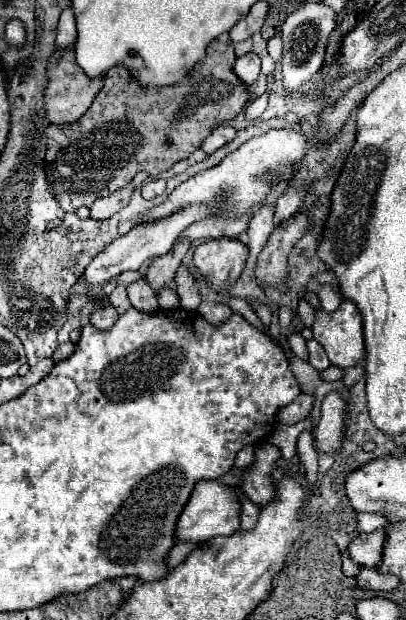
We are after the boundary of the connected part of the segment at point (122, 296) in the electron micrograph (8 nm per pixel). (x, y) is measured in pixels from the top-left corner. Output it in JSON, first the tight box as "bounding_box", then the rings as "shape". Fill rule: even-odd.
{"bounding_box":[109,286,131,314],"shape":[[[117,286],[117,288],[111,292],[109,300],[111,300],[113,308],[115,308],[119,314],[123,314],[125,310],[129,310],[129,308],[131,308],[131,302],[129,302],[127,288],[125,288],[125,286]]]}

